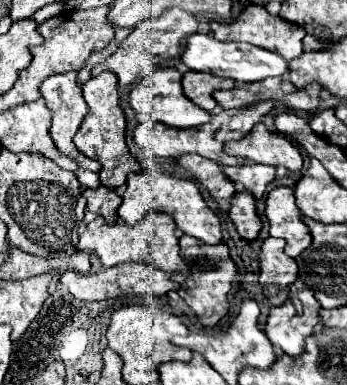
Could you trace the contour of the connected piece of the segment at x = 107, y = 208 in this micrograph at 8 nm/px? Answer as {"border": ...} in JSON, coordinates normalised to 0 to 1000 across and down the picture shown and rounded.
{"border":[[[282,483],[271,494],[248,488],[236,504],[254,519],[254,545],[259,551],[277,551],[277,556],[300,561],[305,577],[317,577],[317,582],[334,577],[334,545],[340,545],[352,514],[329,494],[305,488],[305,483]]]}

